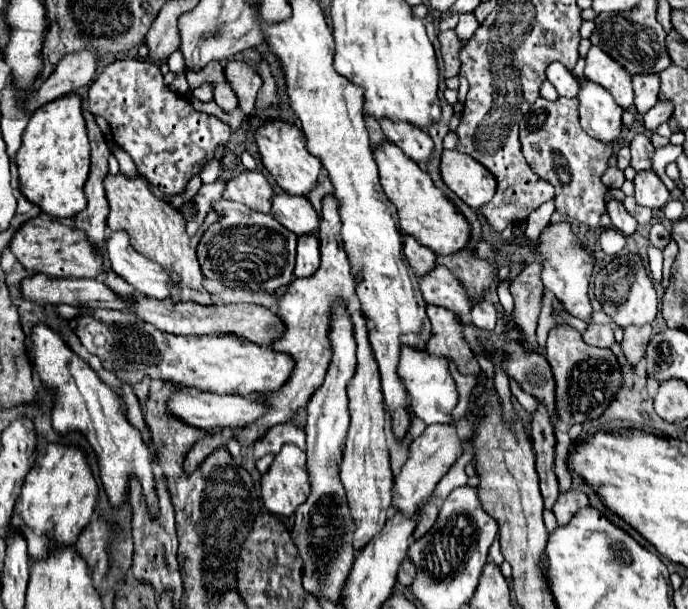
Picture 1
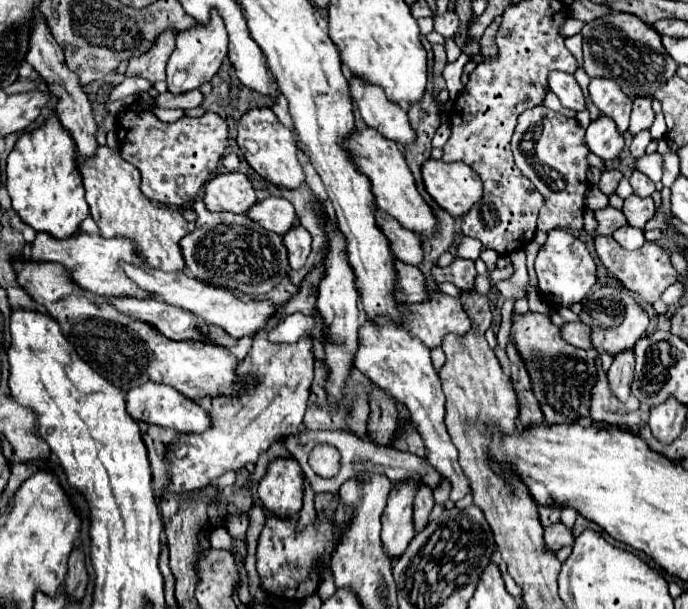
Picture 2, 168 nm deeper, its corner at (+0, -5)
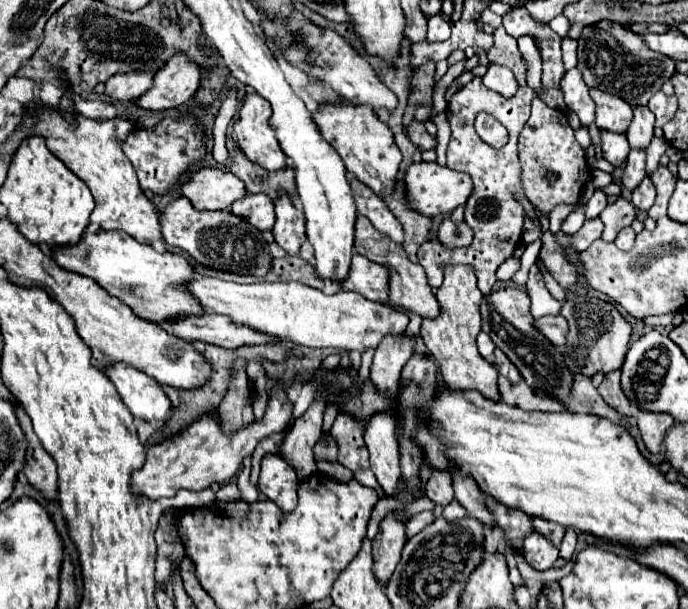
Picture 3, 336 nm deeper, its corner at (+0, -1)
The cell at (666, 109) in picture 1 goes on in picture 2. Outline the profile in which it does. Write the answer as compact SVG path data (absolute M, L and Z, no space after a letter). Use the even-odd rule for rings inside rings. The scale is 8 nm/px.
M641 130L639 134L635 134L635 138L633 138L633 142L631 142L631 156L633 158L641 158L643 154L645 154L645 148L647 148L647 144L651 142L653 138L651 138L651 134L649 134L649 130Z

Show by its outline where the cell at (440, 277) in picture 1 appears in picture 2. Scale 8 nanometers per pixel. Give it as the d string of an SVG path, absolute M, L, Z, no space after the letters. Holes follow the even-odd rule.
M397 260L397 272L401 278L401 298L405 298L407 304L429 300L427 278L417 266L409 266Z

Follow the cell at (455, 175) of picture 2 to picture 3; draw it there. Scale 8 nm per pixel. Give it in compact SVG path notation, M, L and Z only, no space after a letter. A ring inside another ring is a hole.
M417 162L417 164L409 166L405 170L403 182L405 182L407 206L429 218L439 216L439 214L451 214L459 204L467 202L467 198L473 190L473 184L469 182L467 174L449 170L447 166L439 166L437 162Z

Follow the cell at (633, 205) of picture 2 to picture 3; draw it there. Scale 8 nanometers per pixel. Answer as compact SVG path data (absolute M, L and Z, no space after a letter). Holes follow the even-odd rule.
M619 196L615 204L609 204L599 214L599 218L605 224L601 240L603 242L613 242L621 228L631 226L631 222L637 218L637 210L635 210L635 206L631 206L631 202L627 202L623 196Z

